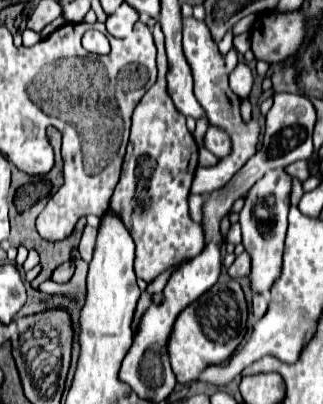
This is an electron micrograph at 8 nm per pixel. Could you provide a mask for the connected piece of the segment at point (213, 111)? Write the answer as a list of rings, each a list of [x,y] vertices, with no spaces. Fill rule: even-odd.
[[[183,18],[183,52],[185,52],[185,60],[191,66],[193,72],[193,82],[195,82],[195,96],[201,102],[201,106],[207,112],[207,118],[211,124],[221,126],[233,142],[233,152],[227,158],[221,158],[221,162],[213,168],[197,168],[195,172],[195,180],[193,180],[190,192],[192,194],[209,194],[211,190],[223,188],[233,174],[253,156],[253,152],[257,150],[257,140],[259,140],[259,124],[255,120],[251,122],[243,122],[241,114],[239,114],[239,98],[231,92],[229,88],[229,76],[225,72],[225,60],[217,50],[217,44],[213,42],[213,38],[209,36],[209,30],[205,28],[205,24],[197,18]]]

